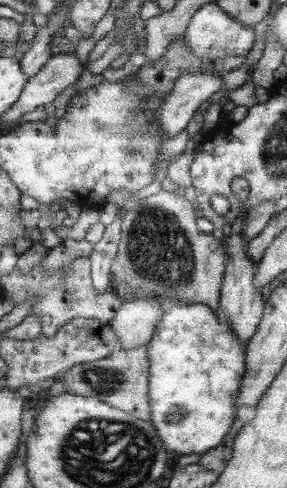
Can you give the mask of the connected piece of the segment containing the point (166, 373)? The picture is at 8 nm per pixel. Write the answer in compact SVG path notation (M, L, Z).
M168 304L164 317L147 343L151 356L152 418L163 443L175 457L198 455L222 445L239 409L240 388L247 373L247 345L232 331L232 325L223 316L216 315L207 304Z

